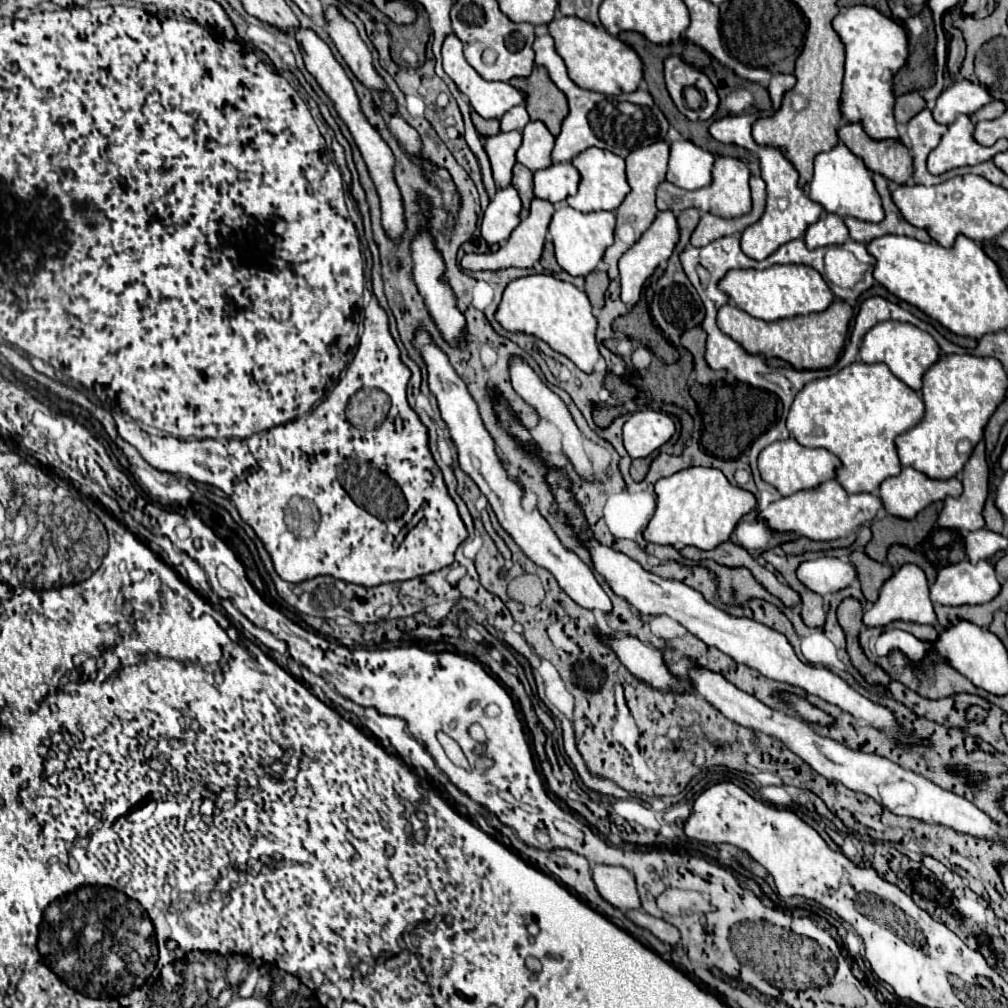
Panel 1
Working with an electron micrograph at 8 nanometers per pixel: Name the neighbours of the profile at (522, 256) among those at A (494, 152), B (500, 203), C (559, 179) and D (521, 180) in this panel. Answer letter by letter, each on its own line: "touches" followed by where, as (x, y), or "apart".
A: apart
B: touches (509, 236)
C: touches (545, 199)
D: touches (529, 209)

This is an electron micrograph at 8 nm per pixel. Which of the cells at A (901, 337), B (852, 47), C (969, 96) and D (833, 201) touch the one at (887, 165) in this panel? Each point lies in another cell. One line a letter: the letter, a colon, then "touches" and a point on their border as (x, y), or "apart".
A: apart
B: touches (868, 134)
C: apart
D: touches (856, 155)

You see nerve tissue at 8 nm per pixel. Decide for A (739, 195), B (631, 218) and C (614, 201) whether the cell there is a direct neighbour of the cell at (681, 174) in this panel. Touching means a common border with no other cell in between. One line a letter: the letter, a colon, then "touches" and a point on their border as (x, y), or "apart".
A: touches (711, 178)
B: touches (667, 162)
C: apart

